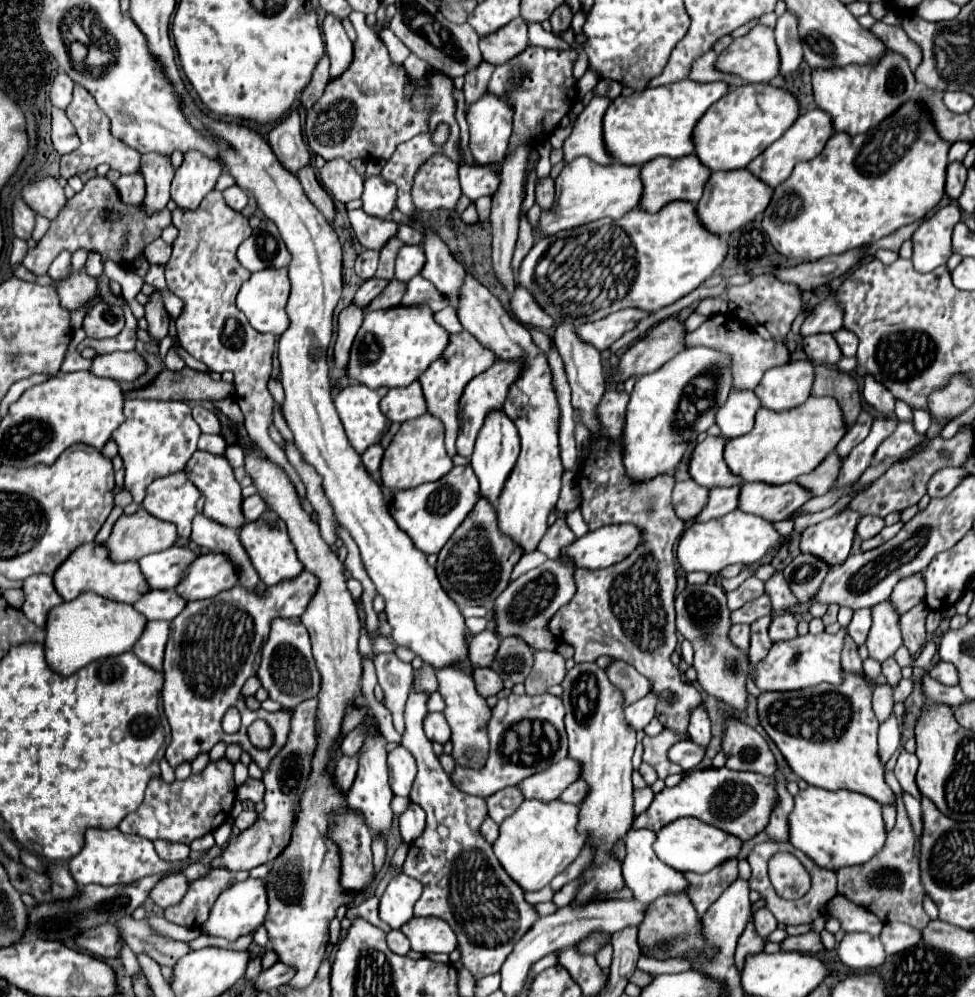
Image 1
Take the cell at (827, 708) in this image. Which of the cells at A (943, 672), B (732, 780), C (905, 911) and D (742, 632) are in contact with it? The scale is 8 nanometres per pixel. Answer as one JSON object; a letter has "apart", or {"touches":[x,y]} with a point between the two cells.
{"A":"apart","B":"apart","C":{"touches":[890,788]},"D":"apart"}

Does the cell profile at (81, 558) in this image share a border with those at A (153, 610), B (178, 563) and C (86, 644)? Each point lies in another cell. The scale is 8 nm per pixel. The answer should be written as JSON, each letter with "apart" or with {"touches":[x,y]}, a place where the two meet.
{"A":{"touches":[141,596]},"B":{"touches":[143,576]},"C":{"touches":[100,596]}}

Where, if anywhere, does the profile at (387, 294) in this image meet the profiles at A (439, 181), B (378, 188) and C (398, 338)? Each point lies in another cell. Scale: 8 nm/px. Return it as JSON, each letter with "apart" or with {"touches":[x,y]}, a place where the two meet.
{"A":"apart","B":"apart","C":{"touches":[382,309]}}

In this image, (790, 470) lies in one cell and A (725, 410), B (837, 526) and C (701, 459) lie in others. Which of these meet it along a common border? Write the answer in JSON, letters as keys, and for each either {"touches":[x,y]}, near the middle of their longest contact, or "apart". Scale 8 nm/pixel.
{"A":{"touches":[749,430]},"B":"apart","C":{"touches":[727,466]}}

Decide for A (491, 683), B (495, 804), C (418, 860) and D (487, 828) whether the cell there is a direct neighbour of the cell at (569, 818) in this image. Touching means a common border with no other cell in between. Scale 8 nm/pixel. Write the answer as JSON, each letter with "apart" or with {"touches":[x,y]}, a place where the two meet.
{"A":"apart","B":{"touches":[514,811]},"C":{"touches":[505,870]},"D":{"touches":[498,833]}}

